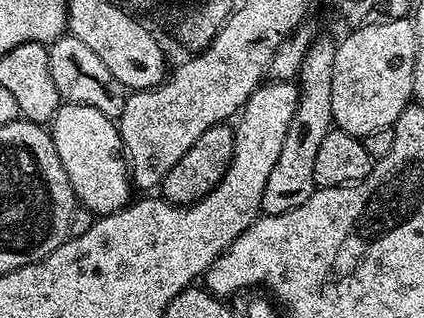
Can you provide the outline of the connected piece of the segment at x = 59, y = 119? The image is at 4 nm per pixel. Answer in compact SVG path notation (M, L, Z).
M66 102L59 106L58 111L56 112L56 116L52 123L52 133L54 136L54 143L56 144L56 152L60 156L60 164L64 164L64 172L68 172L68 180L74 189L74 197L81 205L83 202L88 209L95 210L95 215L101 216L104 214L115 214L131 201L132 195L130 195L130 190L132 191L132 175L128 169L128 159L122 149L122 137L118 131L118 124L115 119L104 116L104 112L96 112L96 108L88 108L87 106L76 104L75 102Z

